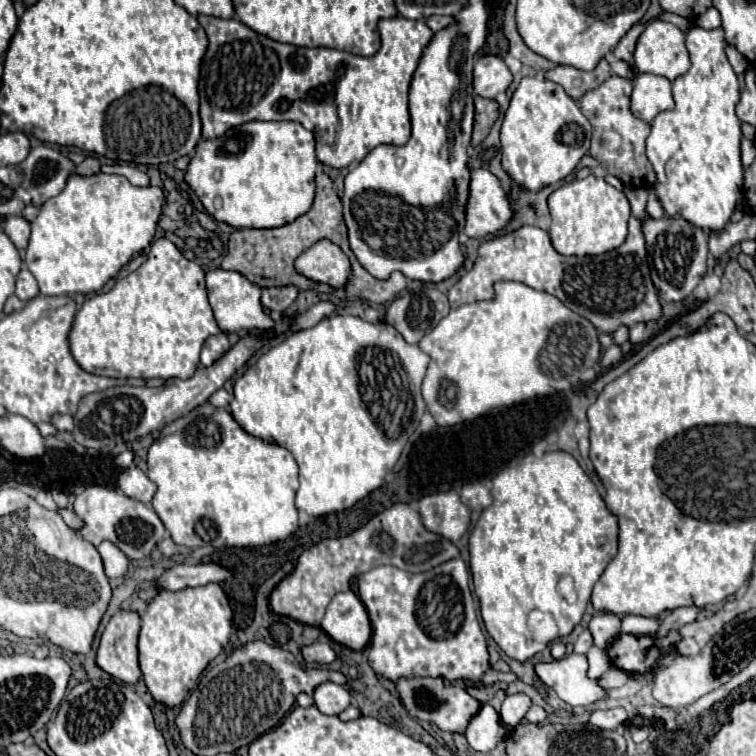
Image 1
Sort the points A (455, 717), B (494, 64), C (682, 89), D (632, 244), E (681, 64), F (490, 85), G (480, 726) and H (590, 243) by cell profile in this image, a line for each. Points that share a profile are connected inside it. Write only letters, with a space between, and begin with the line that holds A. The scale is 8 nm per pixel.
A
B F
C
D
E
G
H

